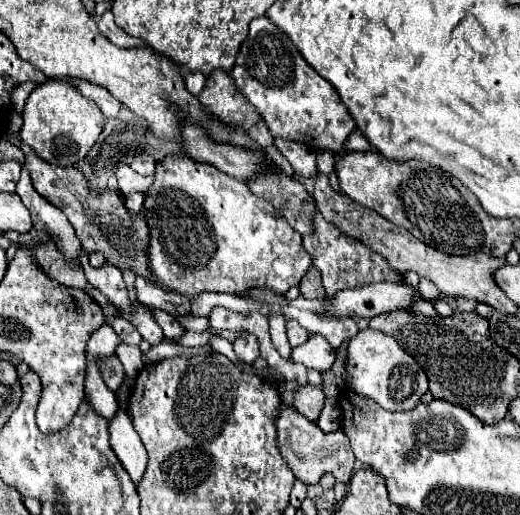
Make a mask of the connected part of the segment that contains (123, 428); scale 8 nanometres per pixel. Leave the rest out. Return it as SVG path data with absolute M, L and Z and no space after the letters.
M119 410L119 416L115 416L115 420L109 422L109 432L111 432L113 452L117 454L123 468L137 486L147 468L147 450L139 434L135 432L131 418L123 410Z

